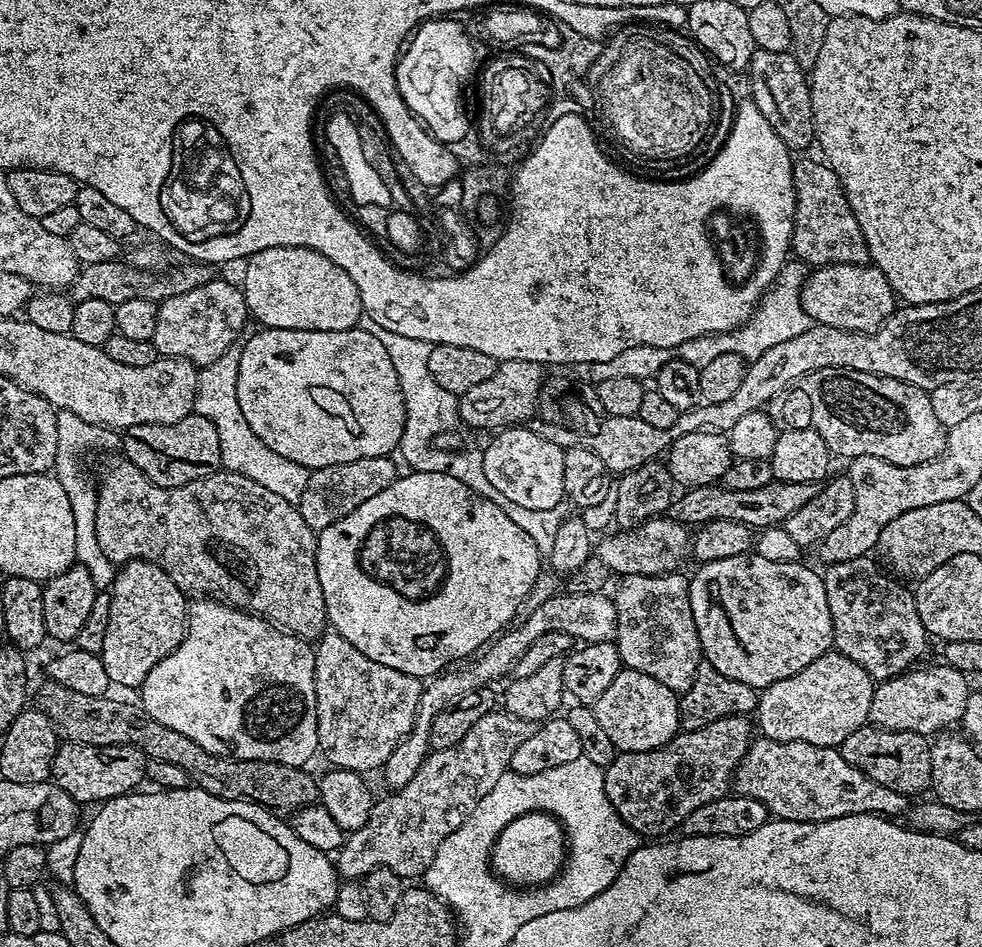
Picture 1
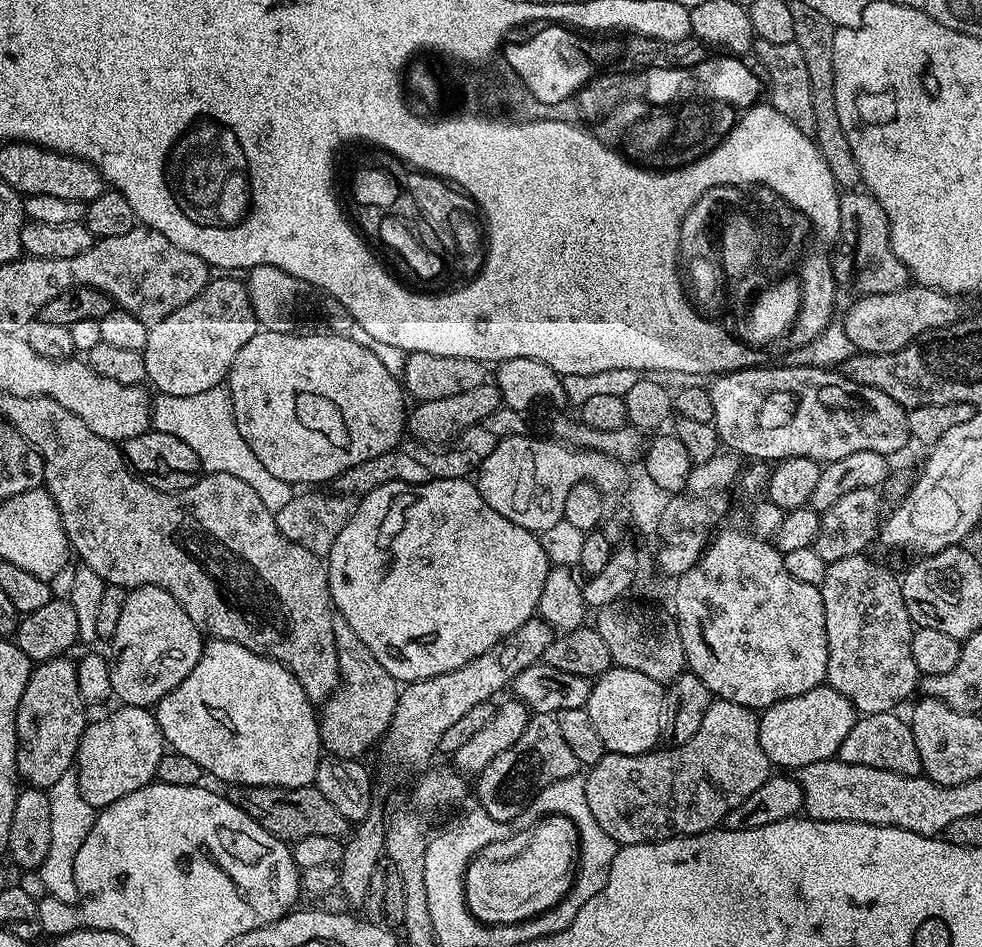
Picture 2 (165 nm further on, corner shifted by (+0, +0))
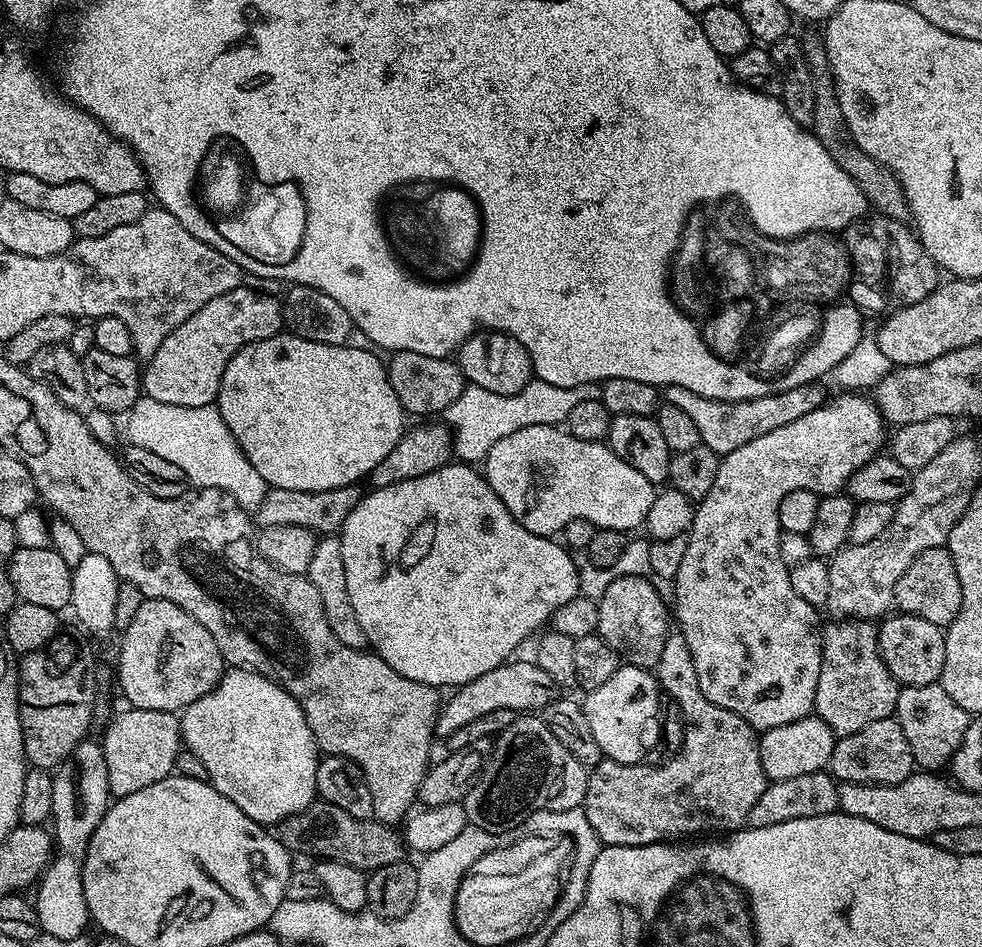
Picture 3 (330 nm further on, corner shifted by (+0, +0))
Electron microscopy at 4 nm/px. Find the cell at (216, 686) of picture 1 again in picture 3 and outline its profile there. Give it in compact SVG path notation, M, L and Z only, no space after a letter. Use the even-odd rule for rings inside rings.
M229 667L210 694L183 709L180 735L183 747L197 755L202 766L206 766L208 783L213 784L218 794L230 798L230 802L254 822L265 826L279 825L281 820L306 810L306 806L317 799L318 749L302 706L290 698L286 690L249 668Z

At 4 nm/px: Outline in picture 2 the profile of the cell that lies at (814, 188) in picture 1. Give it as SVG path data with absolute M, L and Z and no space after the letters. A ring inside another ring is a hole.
M848 190L840 197L840 215L845 221L856 220L856 288L860 296L870 294L894 294L894 290L902 290L909 287L910 277L908 268L894 254L890 242L890 222L886 218L886 210L882 210L880 203L872 197L867 190Z

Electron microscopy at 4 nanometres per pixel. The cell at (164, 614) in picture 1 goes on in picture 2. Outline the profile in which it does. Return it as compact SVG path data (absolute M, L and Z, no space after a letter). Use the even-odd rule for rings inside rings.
M142 586L129 591L126 603L122 605L122 615L118 621L118 630L114 630L110 641L110 686L112 695L121 705L129 704L139 708L152 708L174 686L178 686L188 677L190 670L198 666L198 658L204 652L206 640L200 628L190 622L190 614L166 590L158 586Z

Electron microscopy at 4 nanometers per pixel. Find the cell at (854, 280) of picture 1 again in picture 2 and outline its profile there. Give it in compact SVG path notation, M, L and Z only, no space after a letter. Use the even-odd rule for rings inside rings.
M909 286L894 290L894 294L870 294L860 296L848 308L842 317L846 338L850 338L857 353L873 352L890 354L906 347L912 340L917 340L923 332L929 332L942 326L950 326L961 319L961 301L933 288Z

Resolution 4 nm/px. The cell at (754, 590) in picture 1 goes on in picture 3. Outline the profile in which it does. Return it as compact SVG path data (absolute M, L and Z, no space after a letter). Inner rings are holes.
M841 391L840 396L829 399L820 407L810 410L810 414L802 414L802 418L794 418L794 422L786 422L786 426L778 426L778 430L770 430L770 434L762 434L762 438L754 438L754 442L746 442L746 446L738 446L738 450L730 450L730 454L722 457L718 466L718 478L714 478L714 486L704 495L703 500L695 505L692 513L692 526L688 529L688 545L686 555L682 558L682 566L678 566L678 574L674 581L676 587L676 608L674 604L674 620L678 631L686 638L686 646L690 646L690 658L694 658L694 670L698 670L698 686L702 686L702 694L714 702L714 706L722 706L722 710L730 710L738 714L738 718L746 718L746 722L757 733L770 730L774 726L786 726L786 722L798 722L798 718L809 715L816 707L816 691L818 690L818 674L822 666L822 623L821 613L806 598L798 598L794 586L790 586L789 565L782 562L780 553L781 526L778 518L778 506L790 490L810 490L815 496L834 496L843 493L848 487L848 480L866 462L881 455L886 444L886 421L876 407L875 399L866 397L860 392Z

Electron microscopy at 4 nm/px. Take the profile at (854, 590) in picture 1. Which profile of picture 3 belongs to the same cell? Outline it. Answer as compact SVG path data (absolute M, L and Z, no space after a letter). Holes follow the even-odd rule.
M836 620L825 627L822 632L822 666L818 674L818 690L816 691L815 715L819 716L837 737L854 734L854 730L862 730L862 726L870 726L870 722L878 722L882 718L892 716L896 711L898 694L902 685L890 674L886 662L880 656L880 638L878 628L870 620Z

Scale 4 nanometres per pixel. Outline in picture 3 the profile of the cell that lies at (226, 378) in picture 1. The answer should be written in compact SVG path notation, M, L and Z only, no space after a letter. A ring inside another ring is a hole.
M141 395L126 413L128 420L128 444L142 446L174 462L182 474L186 474L189 485L198 488L217 488L234 498L238 506L246 510L255 510L268 493L268 483L250 466L246 454L238 446L234 434L226 426L219 407L206 406L170 406L154 398Z

